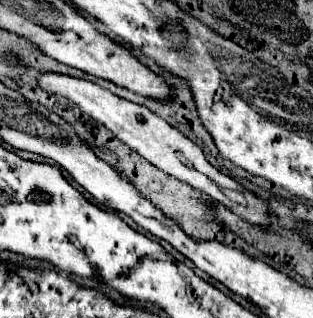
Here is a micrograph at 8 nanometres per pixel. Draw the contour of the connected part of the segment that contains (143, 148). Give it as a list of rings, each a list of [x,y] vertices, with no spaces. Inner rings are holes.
[[[40,70],[38,72],[38,86],[48,94],[56,94],[56,96],[62,96],[62,98],[74,102],[84,114],[88,114],[90,118],[94,118],[96,122],[106,126],[120,142],[128,144],[142,158],[146,158],[148,162],[152,162],[154,166],[164,170],[166,174],[170,174],[170,176],[190,184],[192,188],[208,194],[212,200],[222,202],[226,208],[230,208],[234,214],[242,216],[250,224],[268,224],[266,204],[260,198],[256,198],[252,192],[248,192],[242,184],[238,184],[230,176],[212,168],[208,164],[208,160],[204,158],[202,150],[192,140],[188,140],[184,134],[180,134],[176,128],[172,128],[160,116],[150,112],[146,106],[128,102],[128,100],[100,88],[98,84],[94,84],[90,80],[66,76],[66,74],[60,74],[60,72]]]

